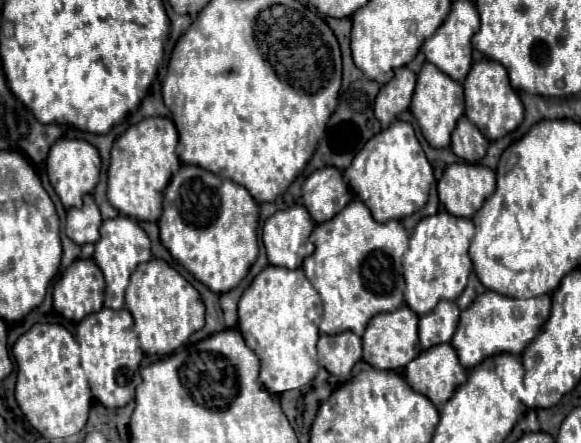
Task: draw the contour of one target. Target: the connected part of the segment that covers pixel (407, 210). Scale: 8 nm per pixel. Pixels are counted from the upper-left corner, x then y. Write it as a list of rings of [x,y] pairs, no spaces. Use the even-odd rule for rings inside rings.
[[[394,121],[384,131],[376,133],[356,153],[350,167],[344,171],[344,181],[354,195],[368,205],[376,221],[402,219],[426,205],[430,185],[434,183],[434,171],[426,159],[416,133],[408,121]]]

